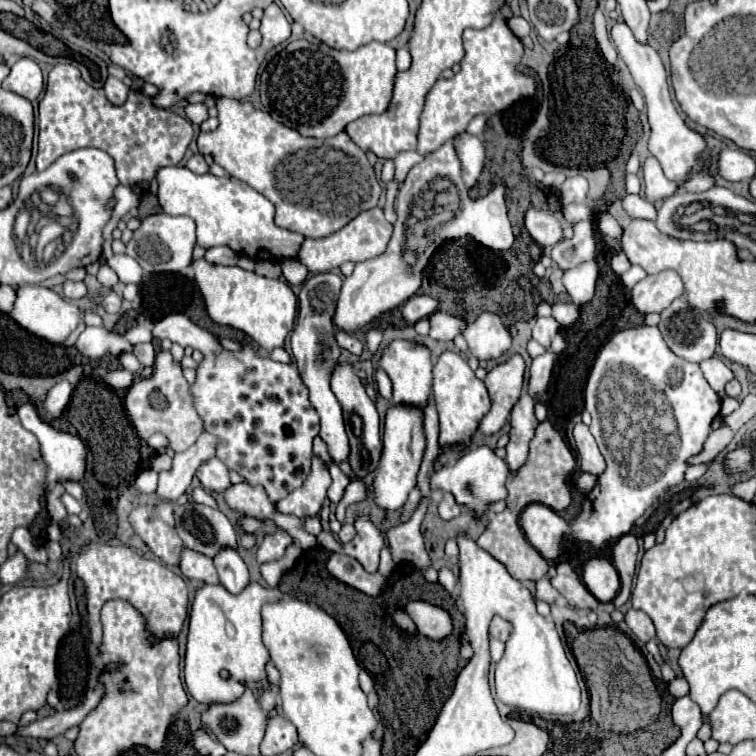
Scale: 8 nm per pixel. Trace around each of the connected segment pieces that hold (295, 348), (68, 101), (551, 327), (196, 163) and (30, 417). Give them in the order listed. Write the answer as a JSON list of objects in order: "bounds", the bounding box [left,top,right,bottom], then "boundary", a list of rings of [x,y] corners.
[{"bounds":[292,272,352,476],"boundary":[[[332,272],[314,274],[304,282],[302,292],[298,296],[300,314],[298,314],[298,322],[294,326],[294,332],[292,332],[292,356],[296,360],[296,368],[300,372],[300,378],[310,392],[310,402],[320,416],[320,436],[328,444],[330,458],[334,462],[338,462],[340,468],[348,476],[352,476],[352,470],[350,470],[348,460],[346,460],[350,448],[348,448],[348,436],[346,436],[346,430],[344,430],[342,406],[330,390],[332,370],[338,366],[340,352],[342,352],[342,348],[338,346],[338,342],[334,338],[336,330],[334,330],[334,322],[332,322],[336,302],[338,302],[338,294],[340,294],[340,286],[342,286],[342,278],[332,274]]]},{"bounds":[36,64,192,186],"boundary":[[[58,64],[50,70],[46,80],[46,94],[38,106],[38,128],[40,128],[40,150],[36,158],[38,170],[46,170],[52,162],[56,162],[62,154],[70,150],[90,146],[104,150],[114,158],[116,176],[124,186],[138,186],[138,182],[152,180],[162,166],[176,166],[184,158],[186,148],[192,140],[190,120],[186,120],[184,116],[168,108],[154,106],[152,98],[146,96],[142,90],[132,90],[124,106],[112,106],[106,100],[103,89],[84,82],[80,70],[72,64]]]},{"bounds":[532,316,560,350],"boundary":[[[538,316],[536,324],[534,324],[534,330],[532,330],[532,336],[534,336],[534,340],[540,342],[546,350],[550,350],[550,342],[552,342],[552,338],[556,336],[558,328],[560,328],[560,326],[558,326],[558,322],[556,322],[554,318],[540,318],[540,316]]]},{"bounds":[186,154,208,174],"boundary":[[[202,154],[192,156],[192,158],[186,162],[186,168],[188,168],[188,170],[192,170],[194,174],[206,174],[206,172],[208,172],[208,164],[204,162]]]},{"bounds":[18,402,86,494],"boundary":[[[26,402],[24,406],[18,408],[18,418],[20,418],[22,426],[38,438],[40,452],[42,452],[42,458],[44,458],[44,464],[46,464],[46,482],[44,482],[44,492],[46,494],[58,482],[82,480],[82,476],[86,472],[86,448],[84,448],[84,442],[78,436],[72,436],[70,432],[56,430],[50,424],[42,422],[40,416],[38,416],[38,412],[36,412],[36,408],[30,402]]]}]

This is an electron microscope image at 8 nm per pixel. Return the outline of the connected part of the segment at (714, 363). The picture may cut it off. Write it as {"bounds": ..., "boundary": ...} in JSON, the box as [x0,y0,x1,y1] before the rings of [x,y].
{"bounds":[700,356,734,398],"boundary":[[[712,356],[712,358],[708,358],[708,360],[702,360],[702,362],[700,362],[700,368],[702,368],[702,372],[704,372],[708,384],[718,392],[718,396],[720,396],[720,398],[728,398],[724,386],[726,386],[726,382],[732,380],[734,374],[732,374],[732,370],[722,362],[722,358]]]}

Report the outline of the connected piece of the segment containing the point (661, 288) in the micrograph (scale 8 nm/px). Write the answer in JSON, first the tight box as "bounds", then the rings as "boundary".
{"bounds":[632,270,684,314],"boundary":[[[664,270],[660,274],[646,276],[632,288],[632,302],[642,314],[662,312],[684,294],[684,282],[674,270]]]}

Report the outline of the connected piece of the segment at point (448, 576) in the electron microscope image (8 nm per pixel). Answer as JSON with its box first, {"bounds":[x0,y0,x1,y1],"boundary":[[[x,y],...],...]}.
{"bounds":[438,567,458,594],"boundary":[[[444,567],[439,571],[438,582],[448,591],[450,594],[454,594],[458,590],[458,578],[454,573]]]}

